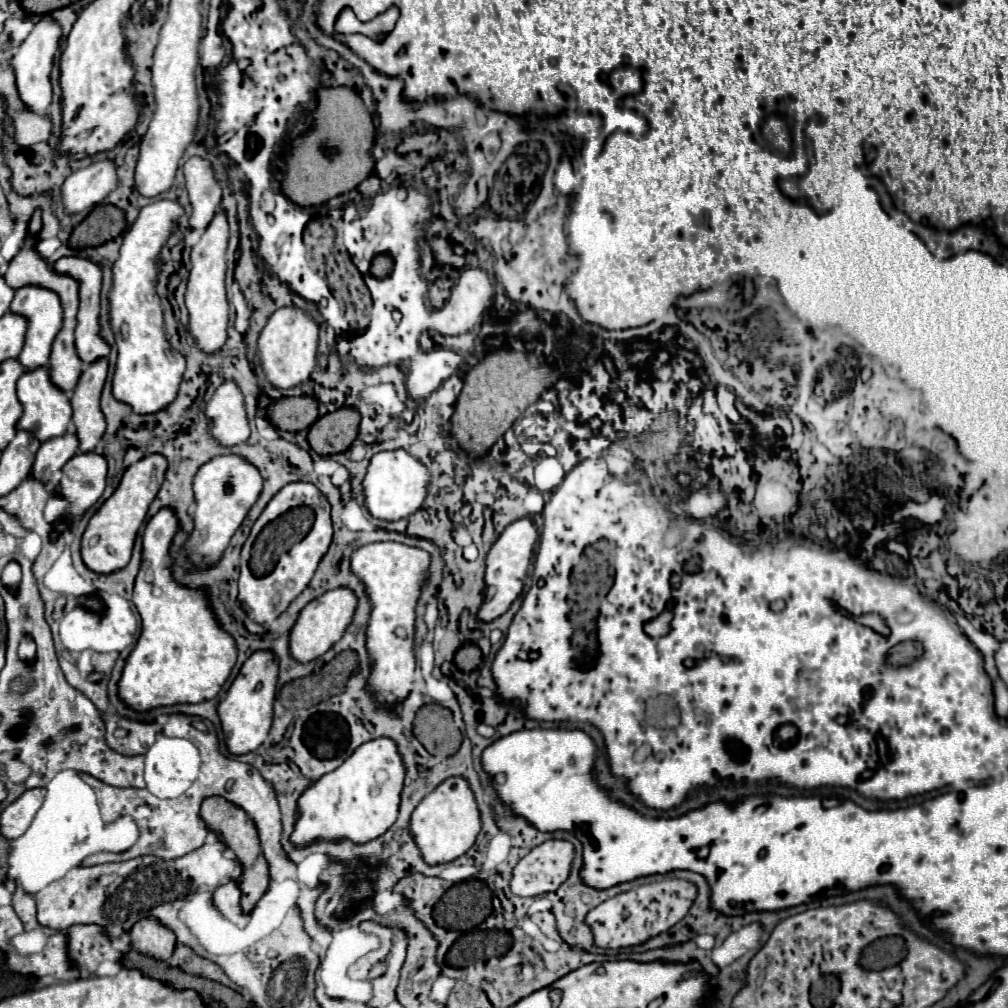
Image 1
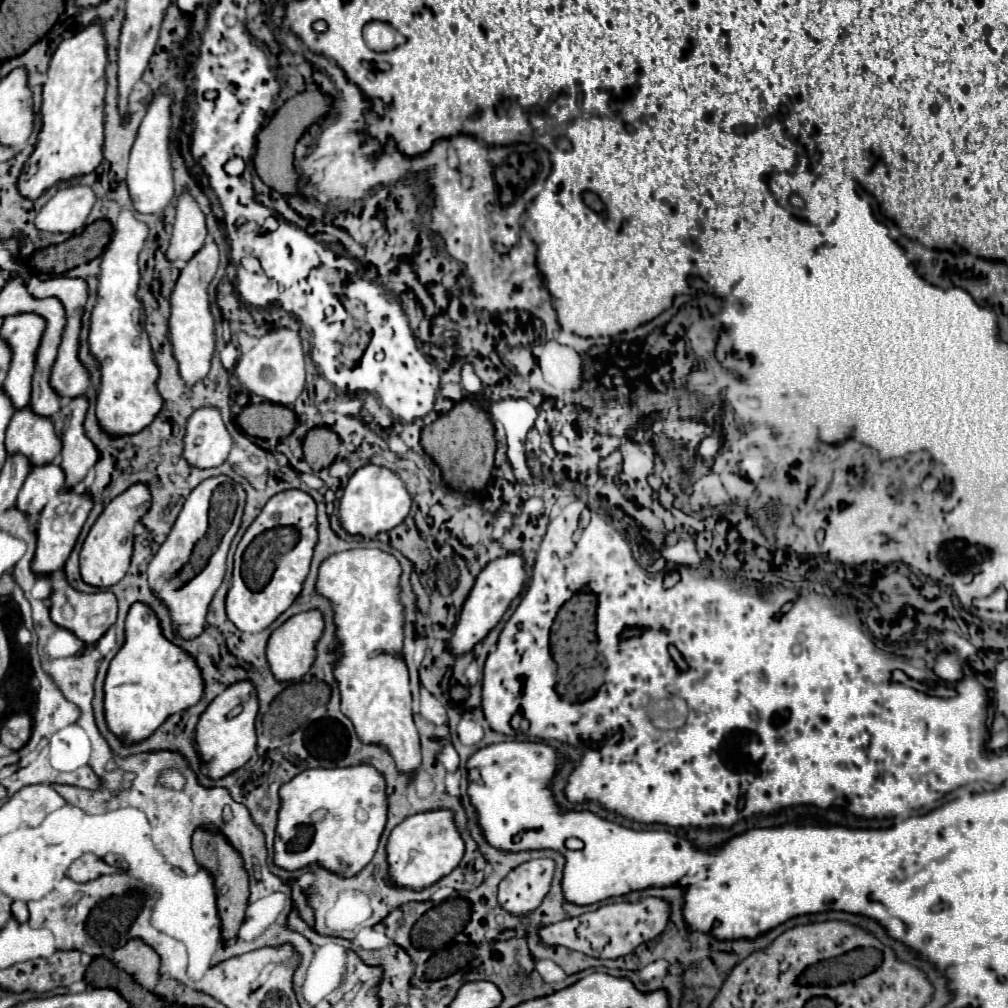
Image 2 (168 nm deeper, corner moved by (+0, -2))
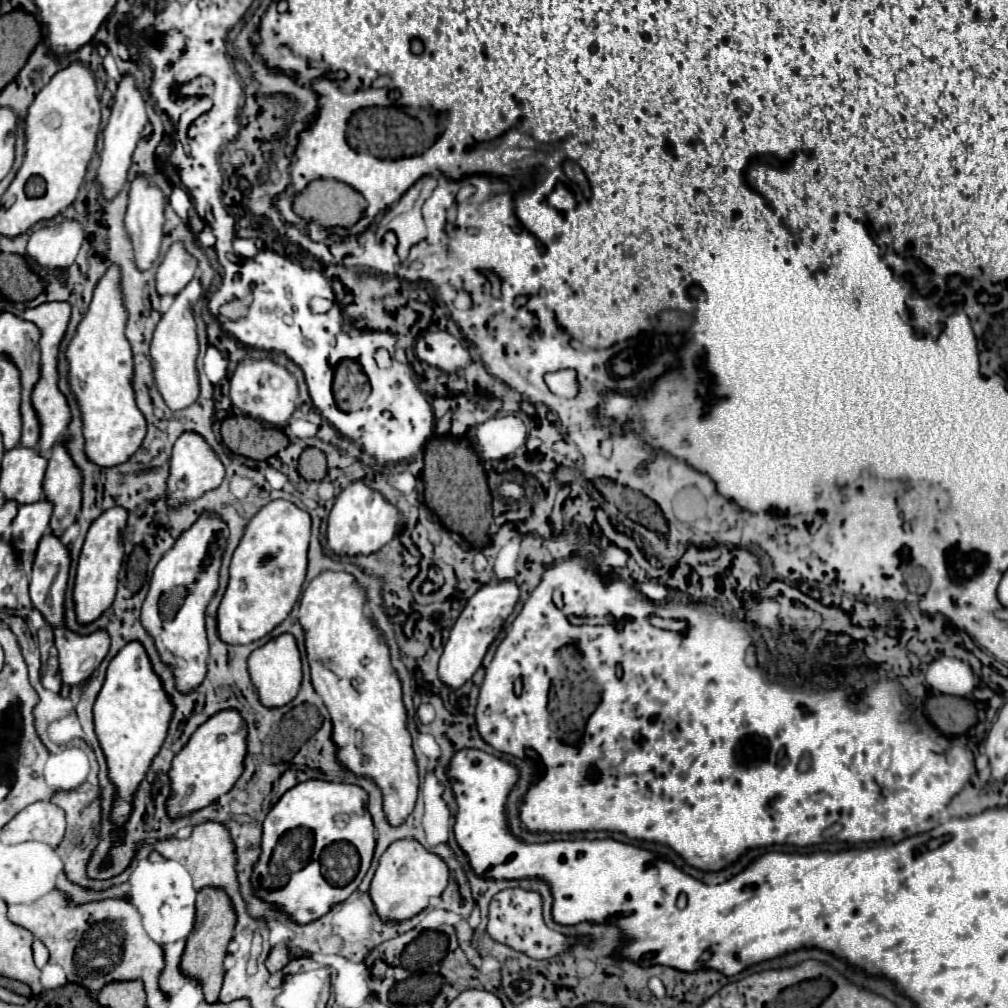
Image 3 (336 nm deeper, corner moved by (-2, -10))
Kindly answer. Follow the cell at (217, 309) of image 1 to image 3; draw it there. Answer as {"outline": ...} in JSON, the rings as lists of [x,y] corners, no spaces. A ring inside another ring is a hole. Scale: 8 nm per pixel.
{"outline":[[[194,278],[186,284],[186,288],[176,296],[170,310],[162,316],[154,330],[150,356],[154,362],[154,378],[158,382],[158,390],[162,392],[164,402],[170,406],[170,410],[182,410],[196,402],[200,394],[200,380],[198,380],[198,334],[196,334],[196,320],[194,320],[194,304],[202,296],[202,284],[200,278]]]}

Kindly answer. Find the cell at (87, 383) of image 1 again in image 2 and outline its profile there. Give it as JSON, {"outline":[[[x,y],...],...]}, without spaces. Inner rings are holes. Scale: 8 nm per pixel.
{"outline":[[[82,398],[62,400],[60,416],[54,418],[56,434],[60,434],[60,442],[62,442],[60,466],[64,466],[64,474],[66,474],[64,488],[68,490],[80,484],[86,478],[88,470],[98,460],[96,446],[84,434],[86,410],[88,410],[88,402]]]}

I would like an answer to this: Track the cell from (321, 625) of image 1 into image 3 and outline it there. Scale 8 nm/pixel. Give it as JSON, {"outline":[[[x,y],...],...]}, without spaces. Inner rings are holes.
{"outline":[[[280,634],[278,638],[272,638],[264,646],[256,648],[248,658],[248,670],[250,678],[266,706],[284,706],[288,704],[300,690],[302,682],[302,660],[298,652],[296,638],[292,634]]]}

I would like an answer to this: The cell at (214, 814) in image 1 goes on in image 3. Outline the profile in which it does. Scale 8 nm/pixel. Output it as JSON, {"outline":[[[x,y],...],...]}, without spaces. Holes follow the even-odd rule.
{"outline":[[[204,886],[202,890],[198,890],[196,926],[186,942],[186,952],[182,956],[182,968],[190,978],[196,978],[202,982],[208,1002],[218,1000],[222,980],[224,980],[222,964],[228,954],[228,944],[234,936],[234,926],[236,926],[236,912],[234,912],[230,896],[222,888],[214,888],[214,886]]]}

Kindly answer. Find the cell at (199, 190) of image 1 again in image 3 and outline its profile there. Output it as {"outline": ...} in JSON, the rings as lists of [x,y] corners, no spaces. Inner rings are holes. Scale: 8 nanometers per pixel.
{"outline":[[[174,242],[158,266],[156,290],[160,296],[178,294],[196,274],[198,260],[186,250],[184,242]]]}

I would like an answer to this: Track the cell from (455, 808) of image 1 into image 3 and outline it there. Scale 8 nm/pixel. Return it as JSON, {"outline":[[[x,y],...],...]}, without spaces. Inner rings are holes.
{"outline":[[[404,838],[392,842],[382,854],[378,870],[370,884],[370,898],[386,922],[400,922],[424,910],[434,898],[440,898],[448,886],[448,880],[448,864],[438,854],[428,852],[416,838]]]}

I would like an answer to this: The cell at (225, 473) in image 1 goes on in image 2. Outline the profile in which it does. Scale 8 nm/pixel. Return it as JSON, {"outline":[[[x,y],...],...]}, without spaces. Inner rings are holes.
{"outline":[[[216,476],[216,478],[210,478],[210,480],[204,480],[198,488],[192,490],[192,494],[188,496],[186,504],[182,506],[182,512],[178,514],[166,542],[160,546],[160,550],[156,552],[156,556],[152,558],[152,562],[148,564],[148,584],[150,584],[150,590],[154,592],[154,596],[168,608],[168,614],[172,618],[172,630],[174,634],[182,636],[184,640],[192,640],[196,636],[202,634],[204,630],[204,624],[206,624],[206,612],[208,612],[208,604],[212,600],[212,596],[216,594],[216,590],[220,588],[222,584],[222,578],[224,578],[224,570],[226,570],[226,554],[228,554],[228,548],[230,548],[230,542],[240,526],[240,518],[242,518],[242,508],[244,508],[244,500],[246,500],[246,494],[242,490],[242,486],[234,484],[228,476]],[[220,484],[230,484],[238,496],[238,508],[236,508],[236,514],[234,514],[234,520],[232,520],[232,528],[230,532],[224,534],[224,538],[220,540],[220,546],[218,550],[210,556],[210,562],[208,566],[196,574],[192,580],[188,580],[182,588],[176,586],[176,582],[172,582],[178,572],[188,564],[190,556],[192,556],[192,548],[198,540],[202,540],[208,532],[208,504],[210,504],[210,496],[212,492],[220,486]]]}

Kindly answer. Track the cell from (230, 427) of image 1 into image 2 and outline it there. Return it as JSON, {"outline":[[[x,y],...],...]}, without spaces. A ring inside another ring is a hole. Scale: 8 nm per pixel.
{"outline":[[[200,408],[186,422],[184,460],[196,468],[214,468],[226,462],[232,448],[224,422],[216,408]]]}

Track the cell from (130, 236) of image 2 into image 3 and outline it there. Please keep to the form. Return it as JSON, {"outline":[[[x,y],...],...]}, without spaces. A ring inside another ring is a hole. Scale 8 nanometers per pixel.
{"outline":[[[112,264],[94,288],[90,308],[78,324],[66,352],[70,364],[70,388],[82,406],[86,454],[102,468],[126,462],[140,448],[146,436],[146,418],[136,406],[136,394],[132,386],[134,356],[124,334],[126,320],[128,310],[124,306],[122,294],[122,270],[118,264]]]}

